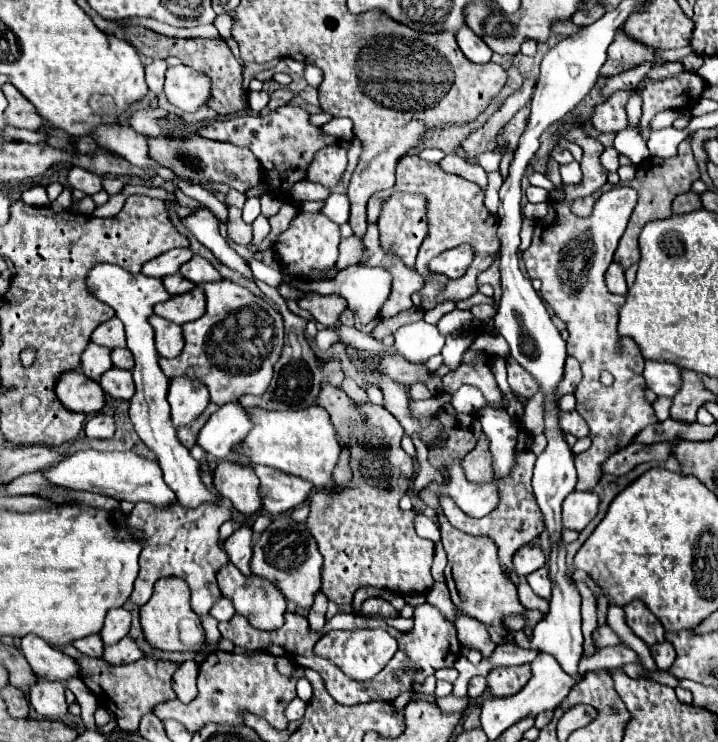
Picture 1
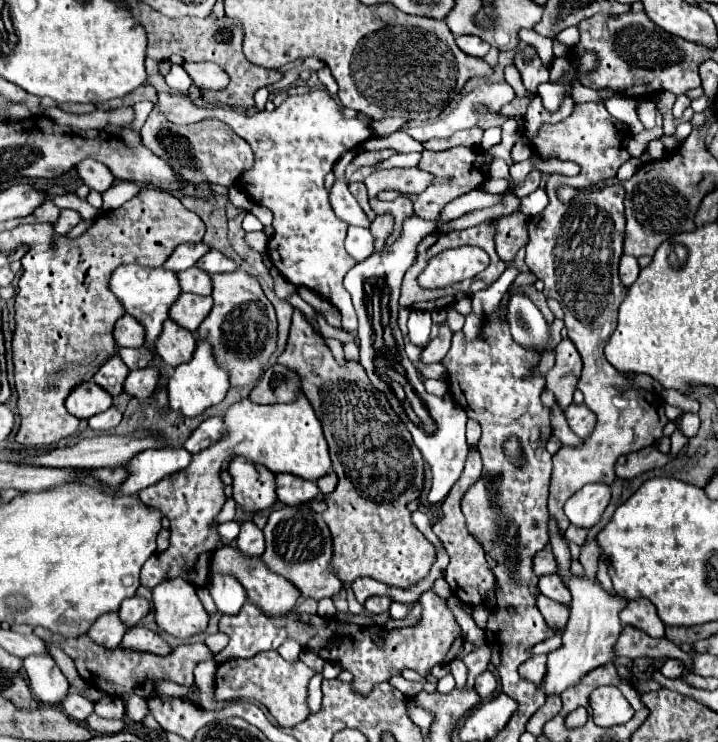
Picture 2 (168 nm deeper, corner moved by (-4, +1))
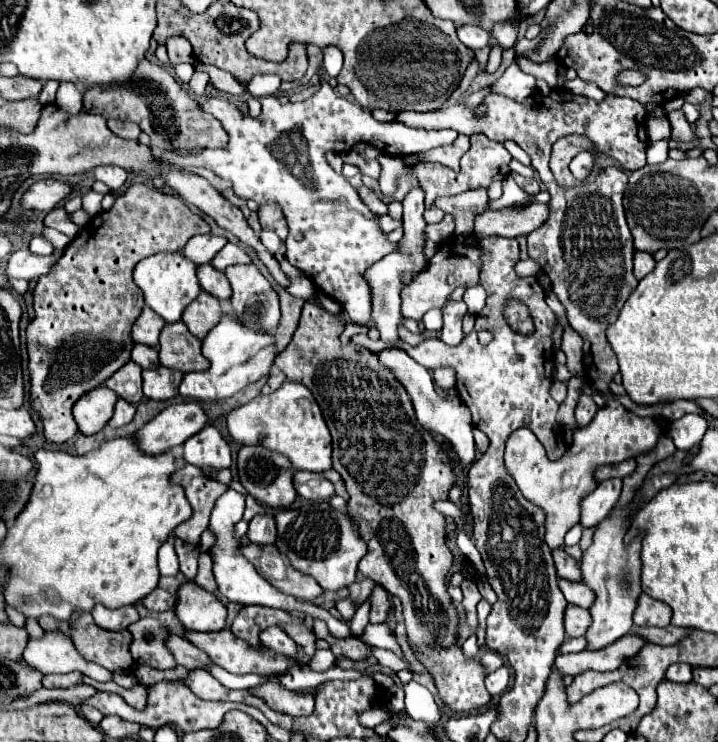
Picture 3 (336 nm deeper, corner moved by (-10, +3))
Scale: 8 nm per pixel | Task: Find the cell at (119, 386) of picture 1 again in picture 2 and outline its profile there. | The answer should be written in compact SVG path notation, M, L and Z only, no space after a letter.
M153 367L131 371L125 381L125 393L133 397L147 399L147 397L153 397L157 389L159 389L159 371Z

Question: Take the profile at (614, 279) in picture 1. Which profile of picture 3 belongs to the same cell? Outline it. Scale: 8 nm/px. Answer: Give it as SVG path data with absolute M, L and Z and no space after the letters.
M635 253L635 259L633 259L633 275L637 279L643 279L647 273L651 273L655 267L655 259L653 255L649 253Z

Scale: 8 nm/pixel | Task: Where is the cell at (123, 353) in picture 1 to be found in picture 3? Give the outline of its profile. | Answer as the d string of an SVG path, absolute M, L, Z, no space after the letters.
M135 345L131 359L141 365L143 369L157 369L159 367L159 357L157 357L157 349L149 347L149 345Z

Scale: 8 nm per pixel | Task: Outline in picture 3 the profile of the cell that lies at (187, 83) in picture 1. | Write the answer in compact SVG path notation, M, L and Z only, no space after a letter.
M179 63L179 65L175 65L175 75L177 75L177 79L179 79L183 85L191 79L193 73L195 73L195 67L193 67L191 63Z

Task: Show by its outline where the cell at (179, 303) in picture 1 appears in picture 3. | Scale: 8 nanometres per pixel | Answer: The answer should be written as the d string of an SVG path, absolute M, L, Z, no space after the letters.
M205 291L197 295L195 301L191 301L183 311L183 323L189 327L189 331L203 339L223 317L221 301Z

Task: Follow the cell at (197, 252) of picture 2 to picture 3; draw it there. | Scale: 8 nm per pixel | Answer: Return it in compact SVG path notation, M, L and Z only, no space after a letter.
M195 235L189 239L189 243L183 247L183 255L193 261L195 265L203 265L209 263L215 253L219 249L223 249L227 243L225 237L217 237L217 235Z

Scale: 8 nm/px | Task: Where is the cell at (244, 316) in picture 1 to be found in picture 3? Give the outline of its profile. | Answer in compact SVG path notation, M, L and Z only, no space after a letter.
M253 263L227 267L225 275L227 275L231 289L233 289L233 295L229 299L231 313L235 313L235 317L241 321L243 327L257 329L257 331L263 331L263 333L273 333L279 325L281 313L279 313L279 297L273 291L271 283L261 275L261 271Z

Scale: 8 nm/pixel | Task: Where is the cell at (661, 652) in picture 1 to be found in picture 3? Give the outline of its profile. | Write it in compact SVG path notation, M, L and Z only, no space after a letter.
M675 663L667 669L665 679L673 681L673 683L689 683L691 681L691 665L687 663Z

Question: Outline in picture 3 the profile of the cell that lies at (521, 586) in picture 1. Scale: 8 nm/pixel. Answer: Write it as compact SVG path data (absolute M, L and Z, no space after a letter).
M567 605L565 609L565 633L567 637L579 637L587 631L589 625L589 611L583 607L575 607L575 605Z

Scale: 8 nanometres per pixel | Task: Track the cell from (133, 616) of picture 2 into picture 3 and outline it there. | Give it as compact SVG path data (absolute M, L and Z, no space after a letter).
M157 587L155 591L151 591L143 601L141 601L141 605L145 607L145 609L149 609L149 611L167 611L167 609L171 609L173 605L175 605L175 595L171 595L171 593L167 593L167 591L163 591L161 587Z

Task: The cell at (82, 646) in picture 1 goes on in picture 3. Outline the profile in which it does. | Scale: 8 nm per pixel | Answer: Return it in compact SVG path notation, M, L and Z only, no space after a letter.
M97 605L93 609L93 619L99 627L111 629L111 631L123 631L131 623L139 621L139 613L135 605L127 605L123 609L107 609L103 605Z

